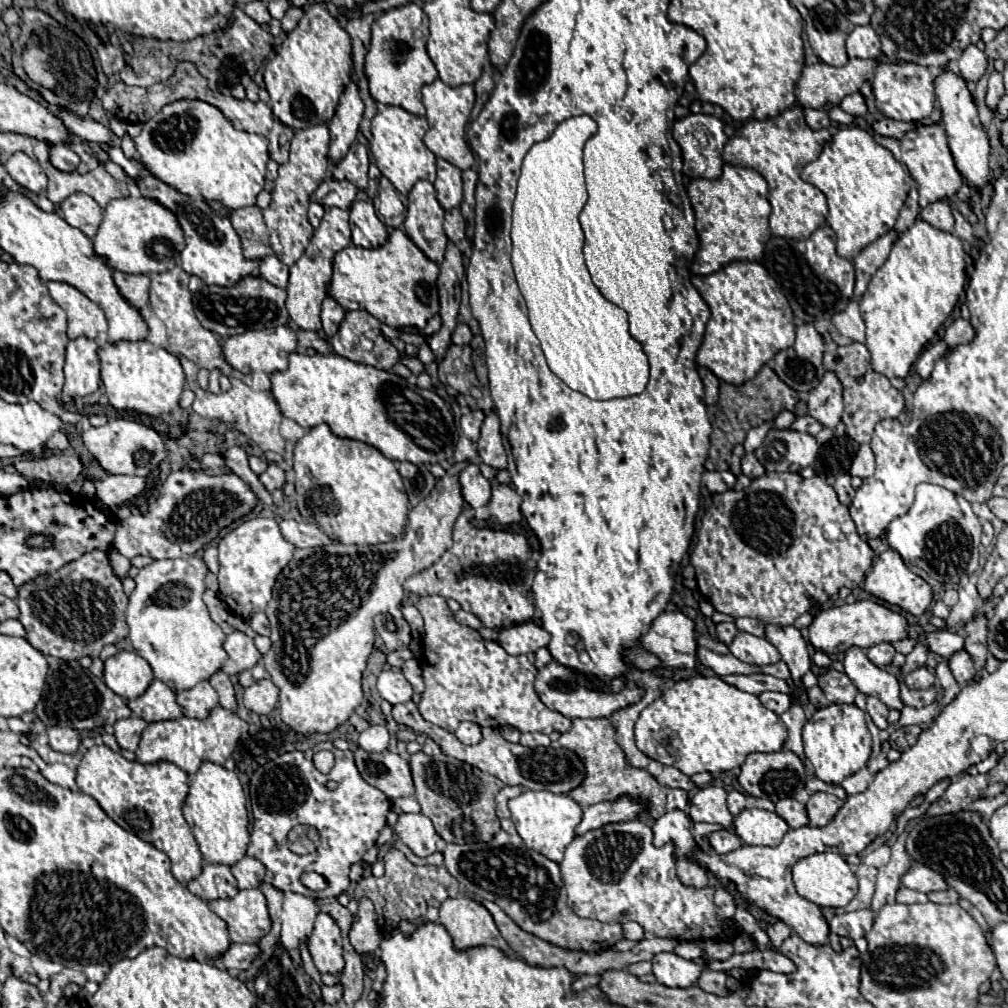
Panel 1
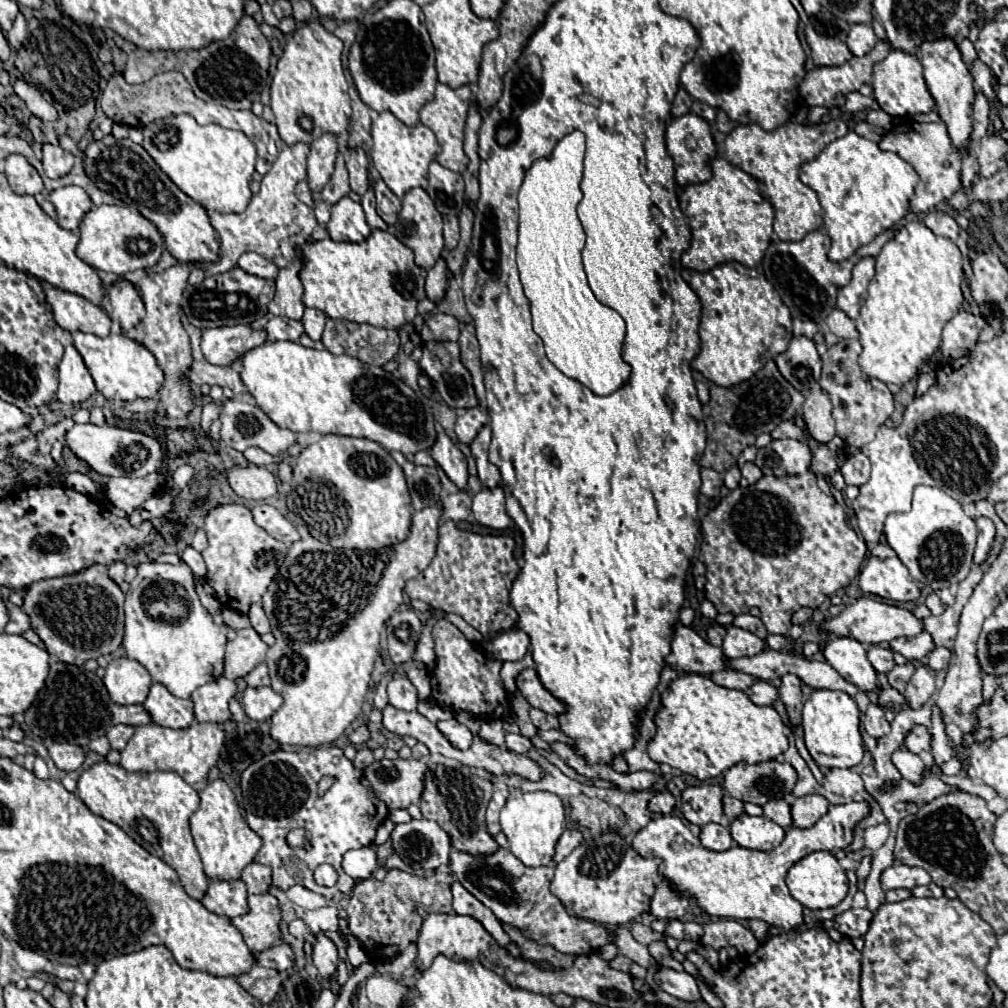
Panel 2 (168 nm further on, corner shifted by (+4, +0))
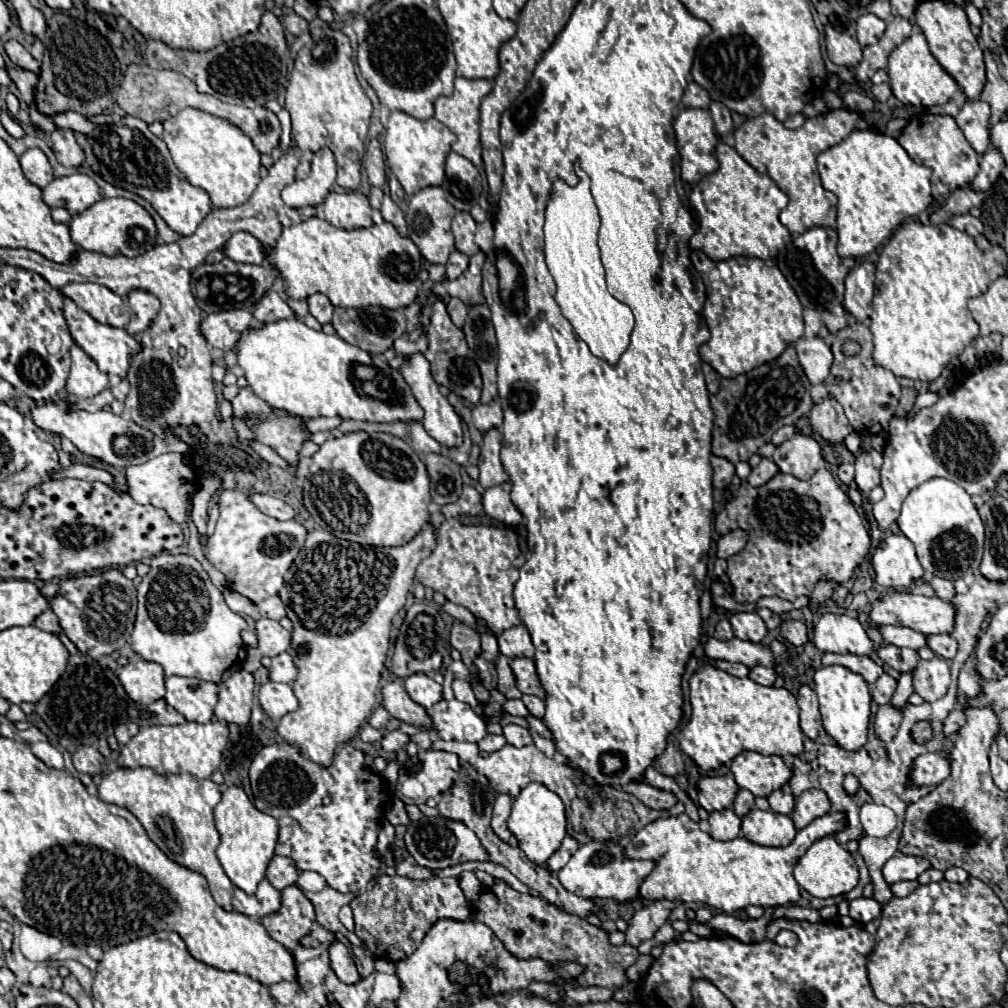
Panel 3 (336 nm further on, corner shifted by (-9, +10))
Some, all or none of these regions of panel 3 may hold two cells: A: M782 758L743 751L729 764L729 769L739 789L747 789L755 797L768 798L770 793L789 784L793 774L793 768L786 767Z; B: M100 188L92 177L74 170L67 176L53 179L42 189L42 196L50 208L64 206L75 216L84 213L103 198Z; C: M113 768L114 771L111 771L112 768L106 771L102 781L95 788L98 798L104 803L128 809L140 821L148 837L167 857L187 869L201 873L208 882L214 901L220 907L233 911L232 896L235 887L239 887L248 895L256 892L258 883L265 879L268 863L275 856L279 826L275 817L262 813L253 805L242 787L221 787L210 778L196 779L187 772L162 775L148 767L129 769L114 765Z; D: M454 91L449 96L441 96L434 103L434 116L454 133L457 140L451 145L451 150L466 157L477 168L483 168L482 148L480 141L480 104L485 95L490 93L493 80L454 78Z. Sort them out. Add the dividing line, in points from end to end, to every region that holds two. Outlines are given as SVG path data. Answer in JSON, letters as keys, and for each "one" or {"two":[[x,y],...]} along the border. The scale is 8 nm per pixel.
{"A":"one","B":"one","C":{"two":[[222,787],[221,797],[212,809],[219,835],[215,857],[235,886]]},"D":"one"}

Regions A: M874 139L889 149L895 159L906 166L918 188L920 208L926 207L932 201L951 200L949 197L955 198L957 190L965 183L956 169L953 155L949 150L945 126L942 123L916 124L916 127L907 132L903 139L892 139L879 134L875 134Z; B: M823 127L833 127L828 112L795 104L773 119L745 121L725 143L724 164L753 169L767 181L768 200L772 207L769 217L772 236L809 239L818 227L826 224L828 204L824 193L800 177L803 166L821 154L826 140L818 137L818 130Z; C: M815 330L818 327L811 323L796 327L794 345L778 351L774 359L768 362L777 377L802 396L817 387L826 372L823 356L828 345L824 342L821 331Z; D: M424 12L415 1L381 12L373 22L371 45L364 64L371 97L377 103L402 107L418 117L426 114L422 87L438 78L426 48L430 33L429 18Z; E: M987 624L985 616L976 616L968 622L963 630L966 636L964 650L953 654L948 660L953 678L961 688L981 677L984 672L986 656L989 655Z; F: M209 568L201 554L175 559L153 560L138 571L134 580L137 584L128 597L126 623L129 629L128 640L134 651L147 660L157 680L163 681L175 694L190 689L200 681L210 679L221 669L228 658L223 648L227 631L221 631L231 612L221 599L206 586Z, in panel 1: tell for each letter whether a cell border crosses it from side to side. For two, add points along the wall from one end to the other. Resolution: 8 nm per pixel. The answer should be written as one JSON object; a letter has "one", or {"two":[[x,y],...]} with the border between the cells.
{"A":"one","B":{"two":[[804,108],[804,119],[811,127],[817,130]]},"C":"one","D":"one","E":{"two":[[963,650],[972,658],[976,677]]},"F":{"two":[[207,589],[202,594],[202,601],[208,610],[208,615],[215,622],[222,625]]}}

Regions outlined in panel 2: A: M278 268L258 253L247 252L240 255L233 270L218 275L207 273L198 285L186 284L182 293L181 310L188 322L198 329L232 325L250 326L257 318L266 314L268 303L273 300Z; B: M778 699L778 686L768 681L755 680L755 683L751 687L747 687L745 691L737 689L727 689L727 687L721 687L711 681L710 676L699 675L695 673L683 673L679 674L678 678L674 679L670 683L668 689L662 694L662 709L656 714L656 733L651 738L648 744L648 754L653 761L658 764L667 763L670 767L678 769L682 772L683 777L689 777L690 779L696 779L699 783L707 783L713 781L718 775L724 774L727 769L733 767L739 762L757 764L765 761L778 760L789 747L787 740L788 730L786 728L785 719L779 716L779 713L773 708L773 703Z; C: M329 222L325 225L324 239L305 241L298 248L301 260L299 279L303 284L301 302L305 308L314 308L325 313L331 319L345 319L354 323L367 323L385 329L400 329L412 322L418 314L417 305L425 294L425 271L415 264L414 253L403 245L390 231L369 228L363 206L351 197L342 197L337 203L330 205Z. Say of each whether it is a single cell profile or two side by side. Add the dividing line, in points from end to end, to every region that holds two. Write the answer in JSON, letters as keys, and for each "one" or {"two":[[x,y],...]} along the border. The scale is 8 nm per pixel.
{"A":{"two":[[235,266],[251,274],[273,280]]},"B":{"two":[[744,691],[756,704],[769,704],[771,706]]},"C":{"two":[[372,230],[364,239],[358,242],[338,241],[325,235]]}}

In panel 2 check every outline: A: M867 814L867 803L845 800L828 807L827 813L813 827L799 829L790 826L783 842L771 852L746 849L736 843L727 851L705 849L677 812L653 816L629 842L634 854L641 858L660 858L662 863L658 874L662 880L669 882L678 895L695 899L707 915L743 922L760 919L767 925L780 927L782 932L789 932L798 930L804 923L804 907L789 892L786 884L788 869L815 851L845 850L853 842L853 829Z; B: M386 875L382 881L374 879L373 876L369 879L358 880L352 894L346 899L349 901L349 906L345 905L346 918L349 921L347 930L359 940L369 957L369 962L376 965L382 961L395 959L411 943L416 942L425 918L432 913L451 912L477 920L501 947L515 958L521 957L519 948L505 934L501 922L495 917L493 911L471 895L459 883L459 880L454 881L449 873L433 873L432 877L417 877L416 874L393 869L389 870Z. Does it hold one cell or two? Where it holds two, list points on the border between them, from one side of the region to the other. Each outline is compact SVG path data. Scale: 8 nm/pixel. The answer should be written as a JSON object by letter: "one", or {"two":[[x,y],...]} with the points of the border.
{"A":"one","B":{"two":[[454,881],[450,885],[451,907],[453,911]]}}

